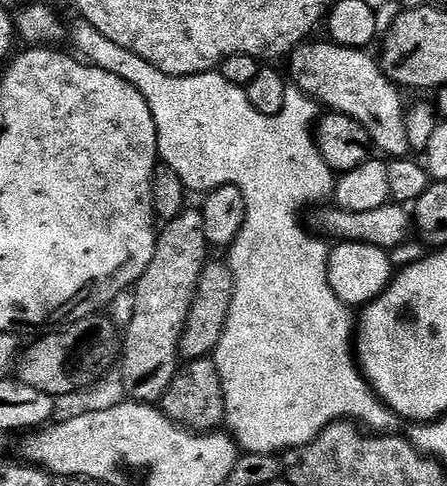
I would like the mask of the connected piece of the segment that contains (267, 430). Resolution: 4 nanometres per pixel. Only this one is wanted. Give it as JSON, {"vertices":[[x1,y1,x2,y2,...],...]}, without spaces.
{"vertices":[[79,21,77,25,78,27,75,30,73,27,72,30,72,42,74,38,74,46,79,50,77,53,85,61,89,62,90,65,99,66,102,70,107,70,124,80,128,80,128,84,132,84,132,88,136,88,136,92,140,92,140,96,144,96,144,100,148,100,148,108,152,108,152,120,156,120,158,156,161,165,172,168,172,172,176,172,176,176,180,176,180,180,186,185,187,191,190,192,194,192,194,190,209,192,221,186,235,186,240,188,240,192,244,192,244,204,246,205,244,228,240,228,240,236,236,236,233,246,229,247,228,250,228,254,230,254,228,265,234,277,232,308,228,312,228,320,226,321,224,332,220,336,220,344,214,349,212,355,216,368,220,372,220,384,224,388,224,400,226,401,225,425,228,427,234,441,247,454,281,455,287,450,294,450,298,446,306,446,312,440,316,440,319,432,339,420,349,420,355,424,361,424,370,432,393,431,395,429,394,422,396,423,394,411,388,409,379,400,369,382,363,378,362,371,356,361,356,350,352,345,356,338,356,322,352,317,351,307,345,306,336,296,336,292,332,292,332,284,328,284,330,250,328,246,325,246,327,243,317,233,314,233,315,235,309,234,302,227,302,209,305,206,315,205,314,207,317,207,319,204,325,203,333,195,336,185,335,171,331,170,328,163,324,160,324,156,320,156,318,145,314,142,312,127,320,117,318,103,313,98,309,98,307,94,303,94,301,90,290,88,286,91,286,99,284,100,282,111,276,116,264,116,260,112,256,112,256,108,252,108,252,104,248,104,248,96,245,89,232,84,228,80,224,80,224,76,220,72,193,74,192,76,168,76,164,72,160,72,160,68,140,60,140,56,120,48,120,44,112,44,112,40,108,40,108,36,100,36,100,32,96,32,96,28,92,28,87,22]]}

